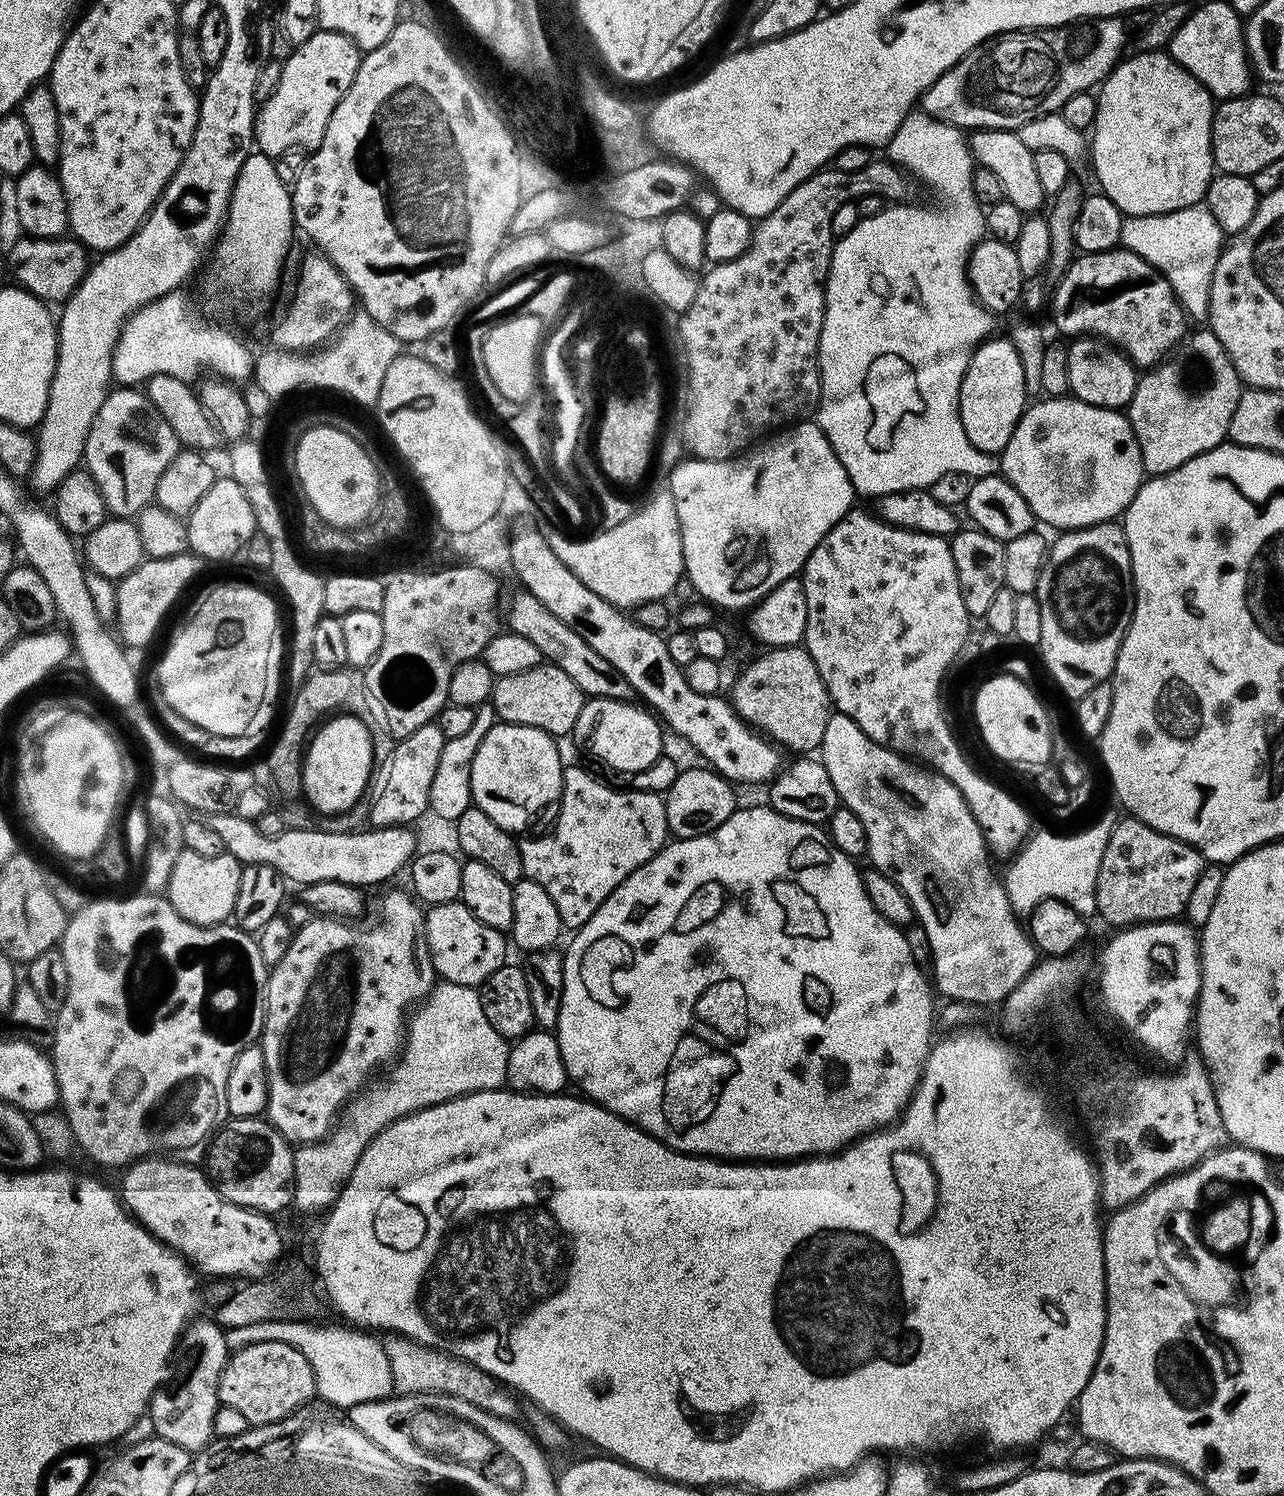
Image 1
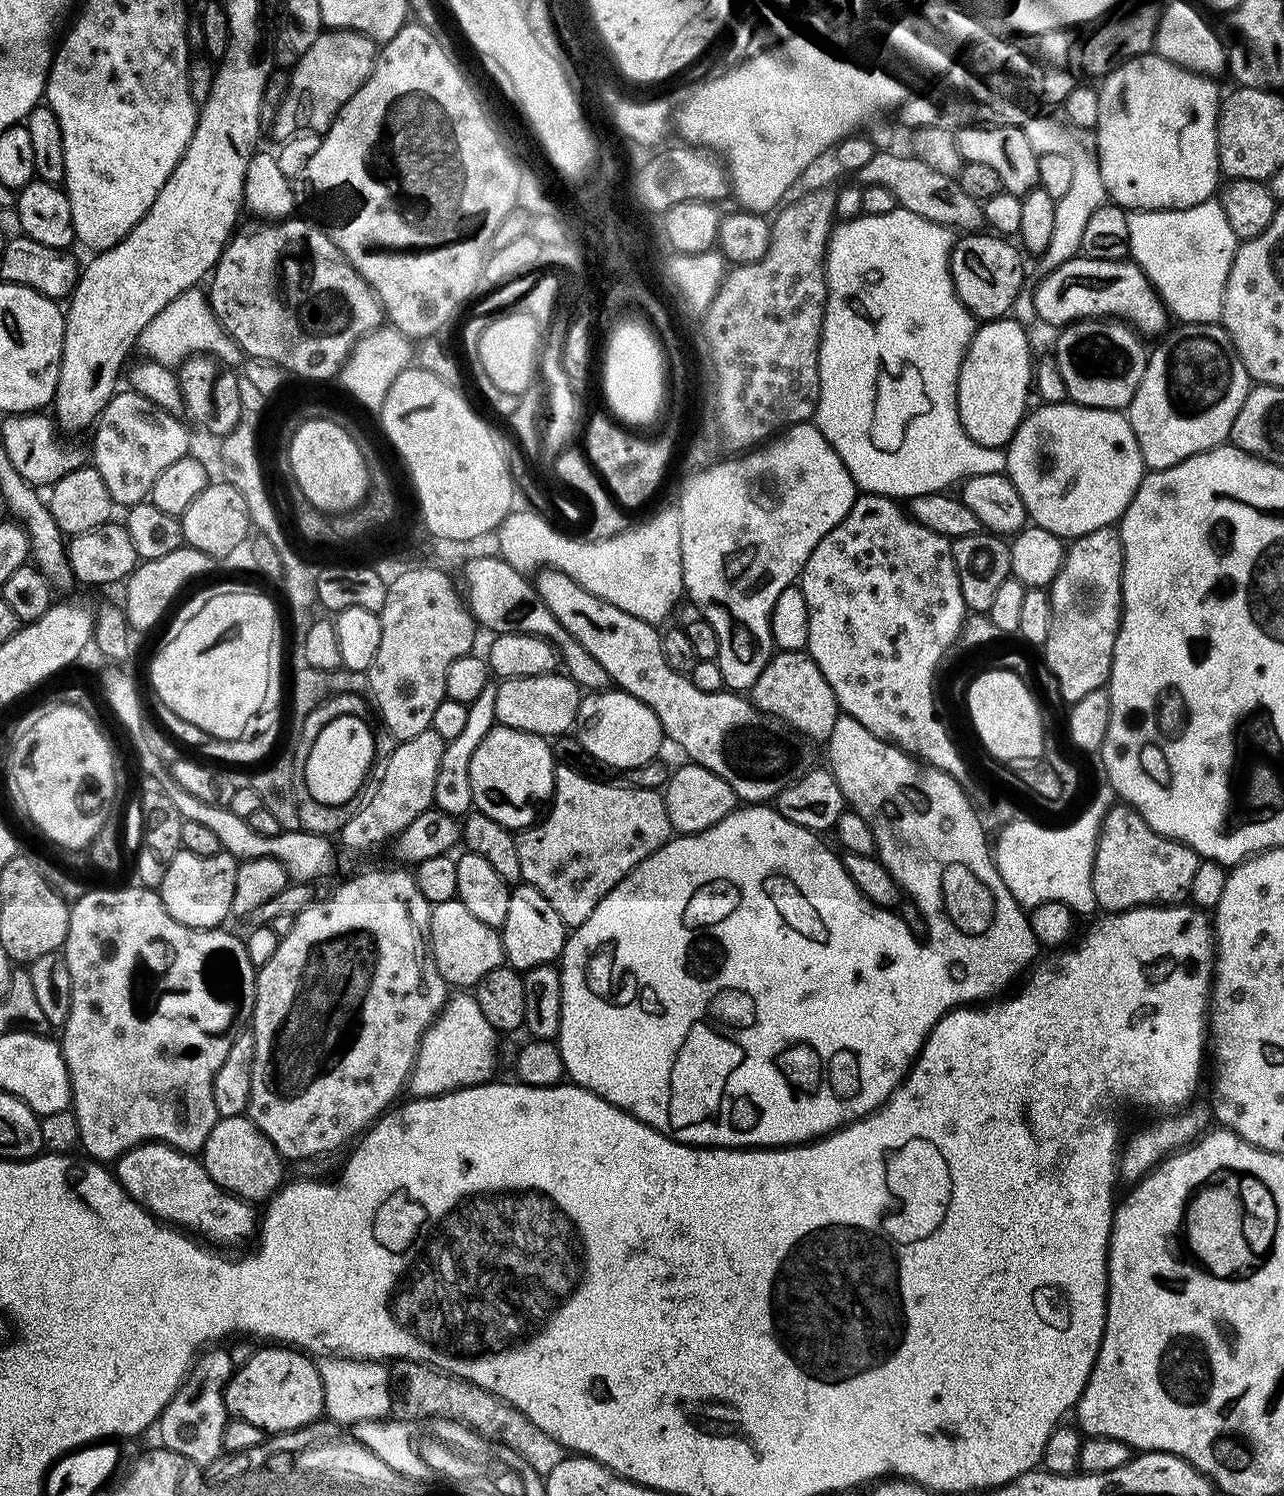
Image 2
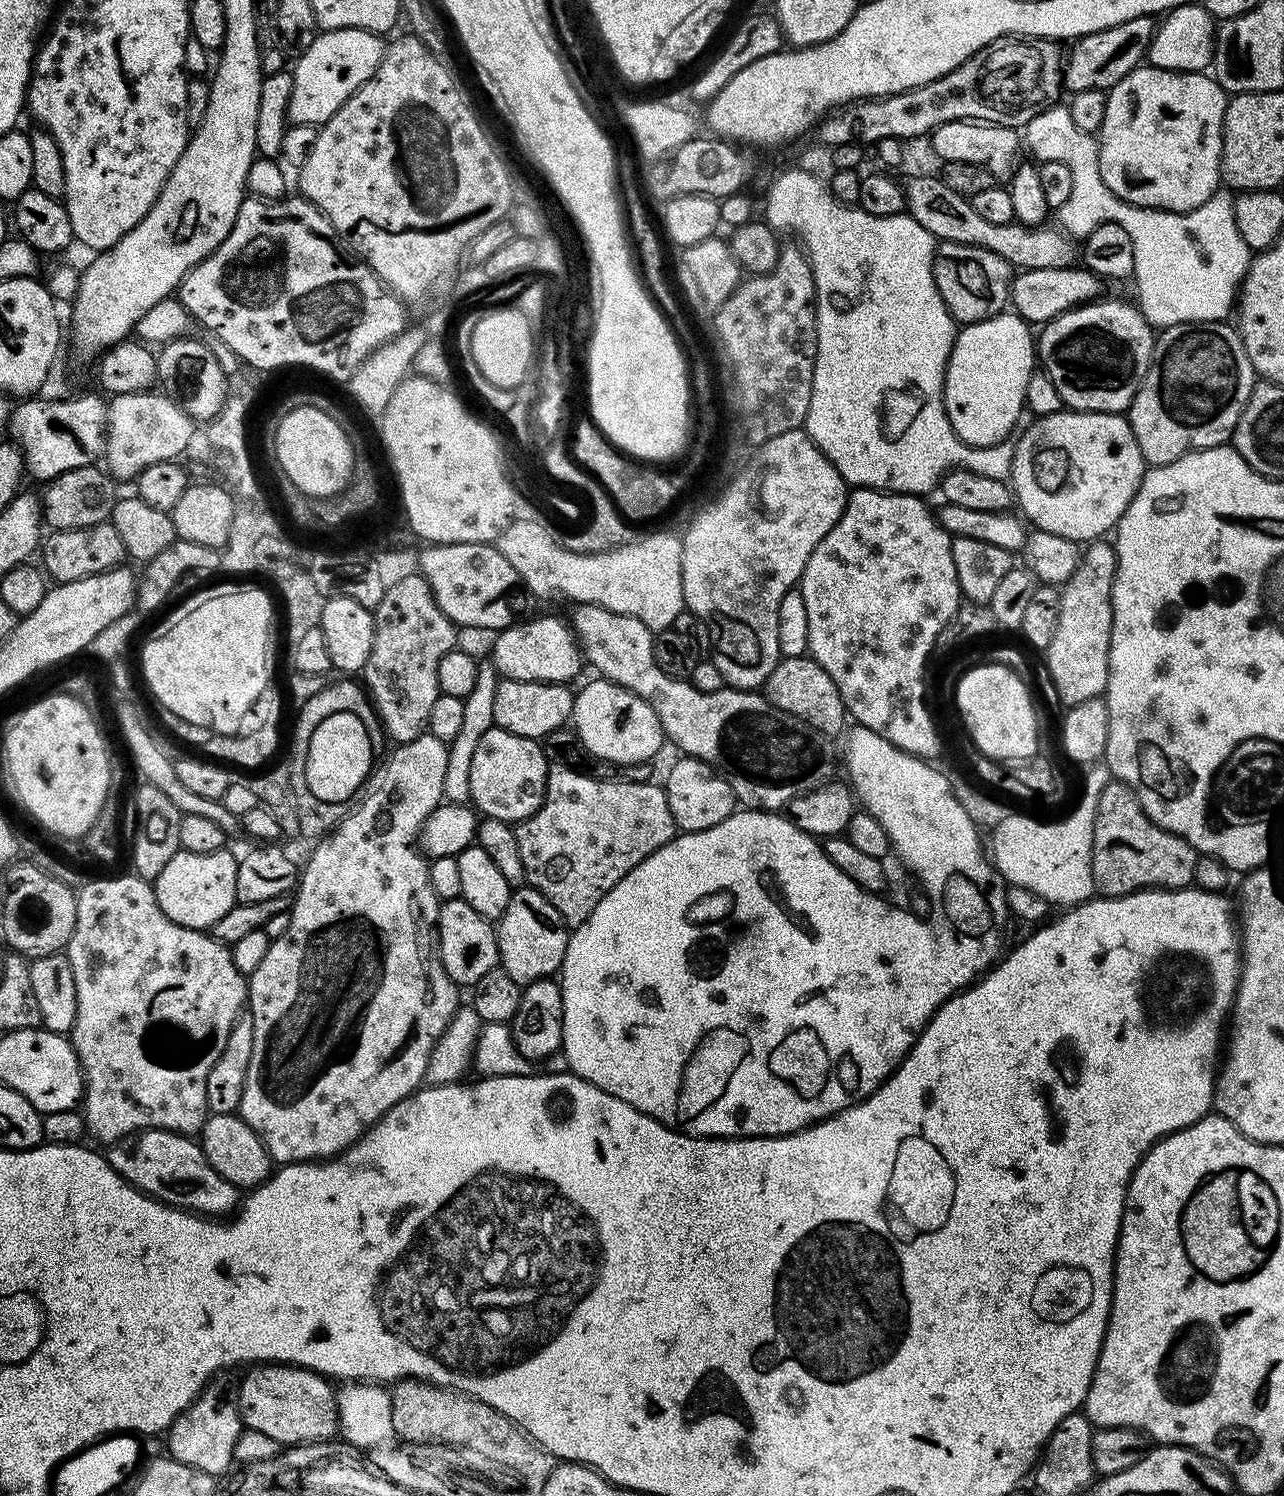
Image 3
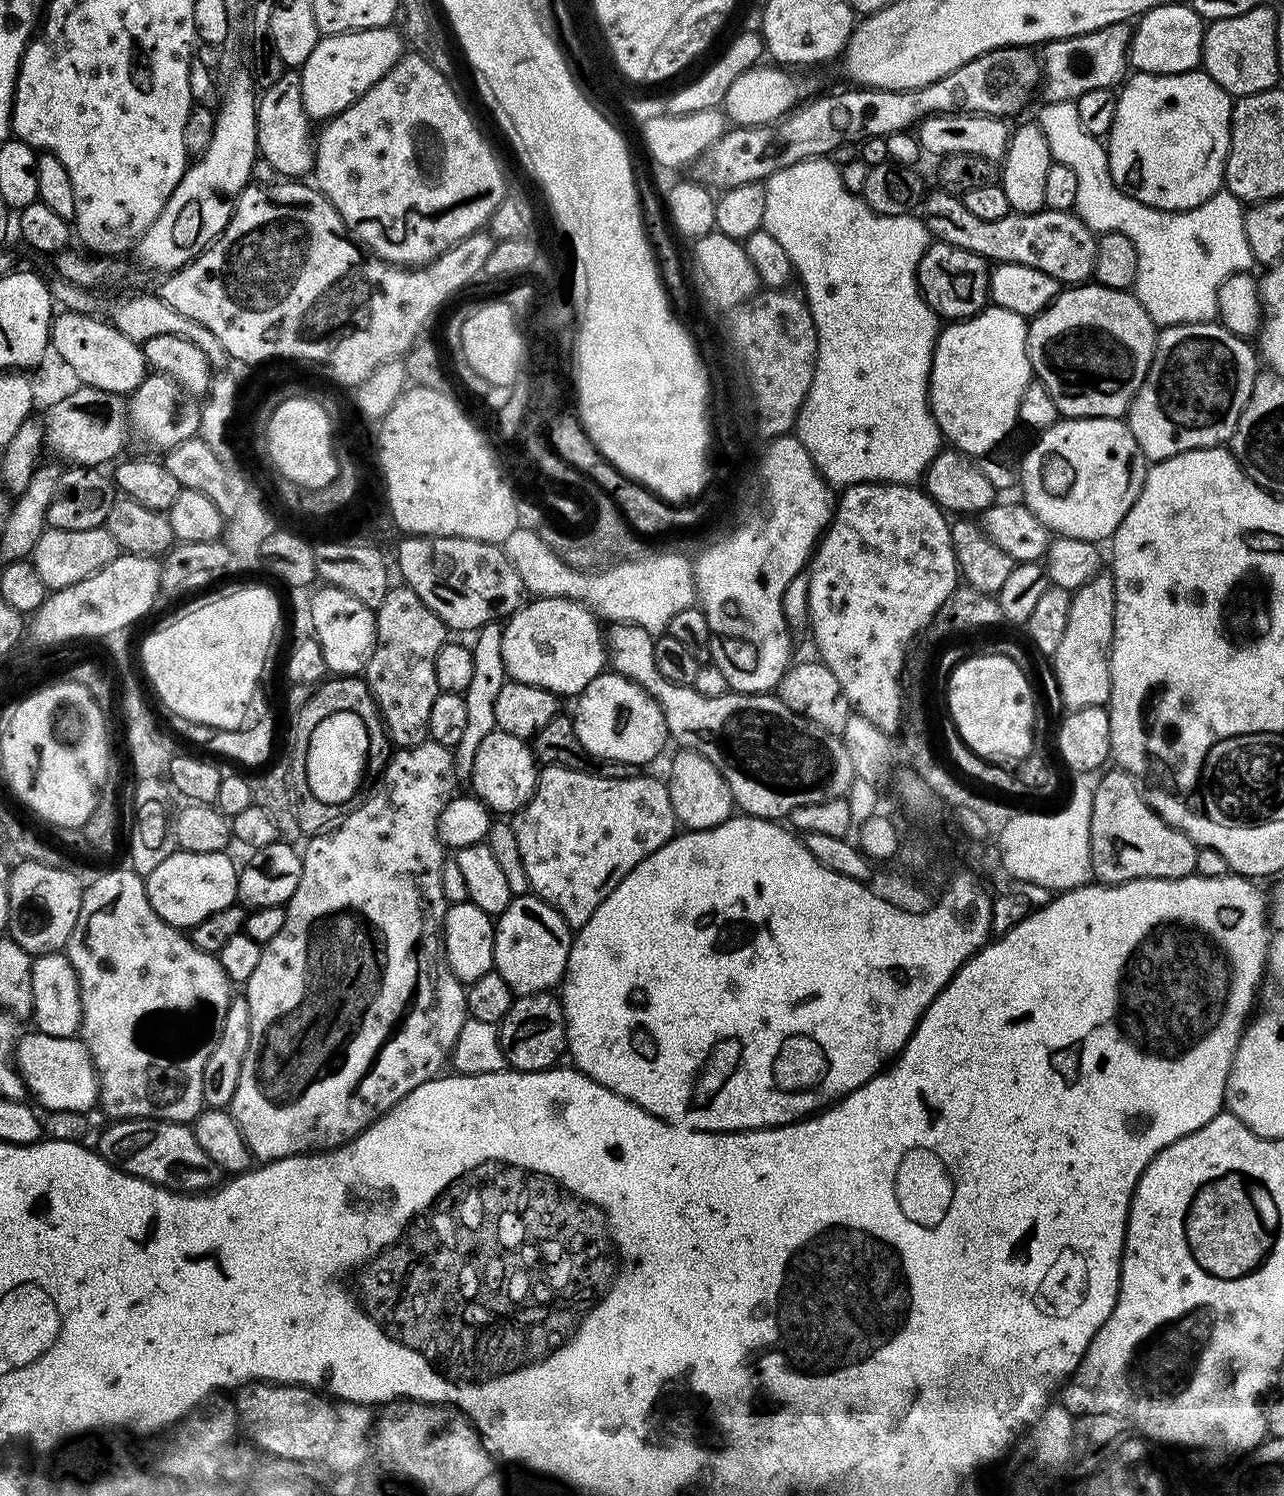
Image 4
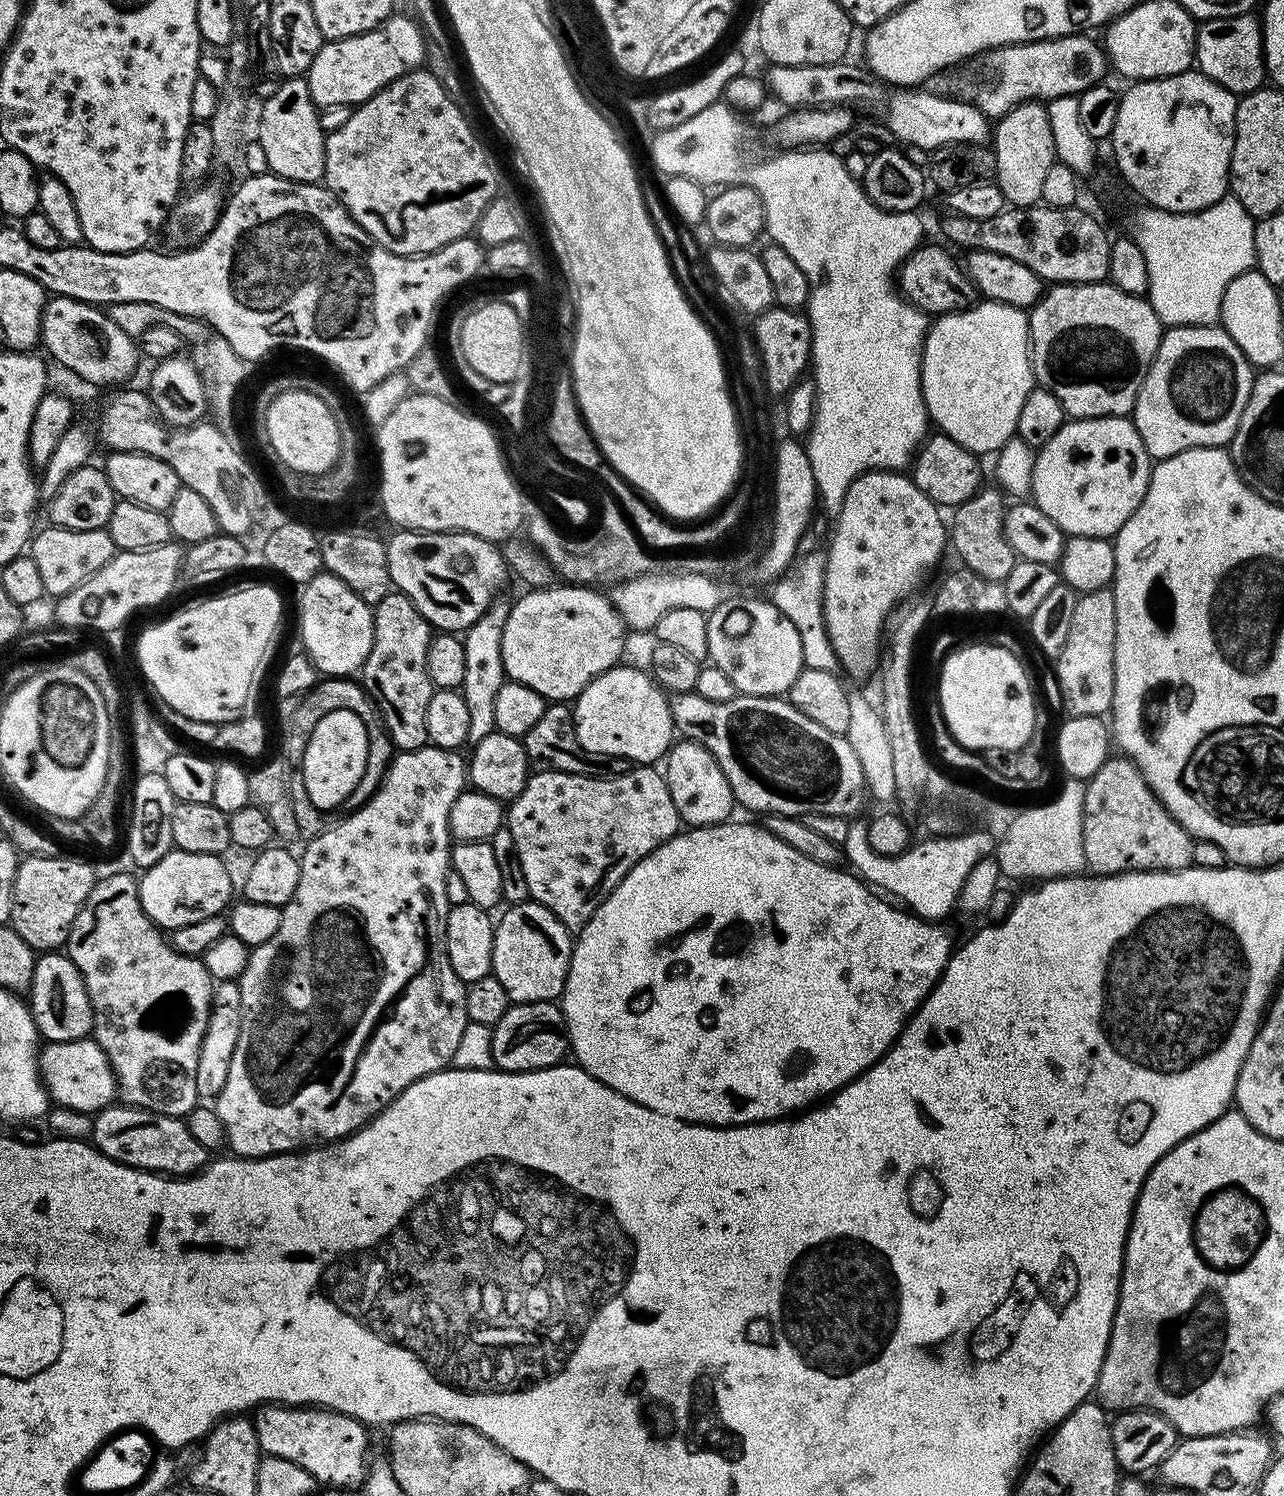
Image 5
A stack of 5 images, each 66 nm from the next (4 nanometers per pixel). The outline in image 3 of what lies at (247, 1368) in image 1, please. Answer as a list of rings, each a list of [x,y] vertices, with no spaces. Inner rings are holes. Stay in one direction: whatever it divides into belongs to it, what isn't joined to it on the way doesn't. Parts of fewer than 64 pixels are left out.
[[[261,1362],[245,1372],[248,1373],[240,1384],[240,1393],[234,1396],[245,1429],[266,1434],[281,1446],[312,1444],[337,1435],[336,1392],[325,1377],[309,1368],[271,1362]]]

